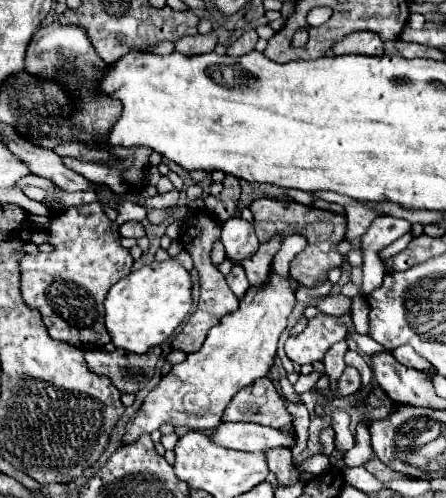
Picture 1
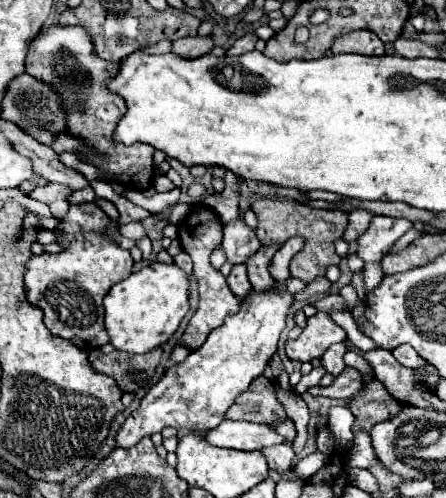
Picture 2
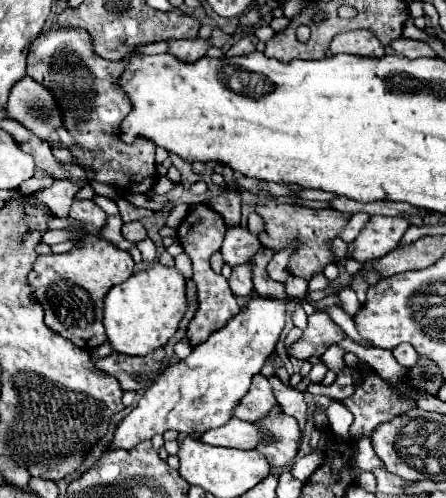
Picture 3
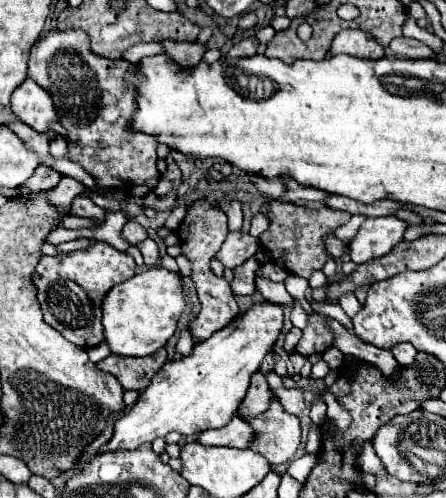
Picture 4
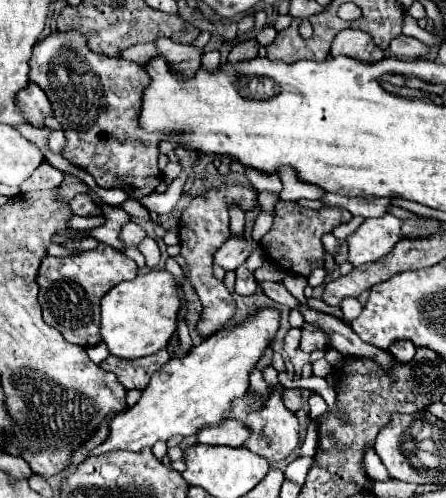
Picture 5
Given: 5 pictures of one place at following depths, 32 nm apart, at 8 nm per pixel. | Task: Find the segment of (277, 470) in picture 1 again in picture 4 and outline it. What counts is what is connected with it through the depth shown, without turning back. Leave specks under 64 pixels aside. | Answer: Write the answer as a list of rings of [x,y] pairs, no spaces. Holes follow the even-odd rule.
[[[276,398],[272,400],[270,408],[262,416],[248,420],[248,424],[252,424],[252,428],[256,430],[256,440],[250,448],[254,448],[258,454],[262,454],[272,466],[286,464],[296,454],[296,450],[300,446],[300,422],[296,416],[286,414],[282,404]]]

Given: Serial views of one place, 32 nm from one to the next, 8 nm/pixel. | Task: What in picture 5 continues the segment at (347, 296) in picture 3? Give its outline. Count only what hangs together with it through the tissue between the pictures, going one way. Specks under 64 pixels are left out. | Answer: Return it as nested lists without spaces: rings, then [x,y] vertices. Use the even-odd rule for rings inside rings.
[[[348,298],[348,300],[342,300],[342,306],[340,306],[340,308],[342,308],[346,320],[352,322],[352,320],[358,316],[358,312],[362,310],[362,304],[360,304],[356,298]]]

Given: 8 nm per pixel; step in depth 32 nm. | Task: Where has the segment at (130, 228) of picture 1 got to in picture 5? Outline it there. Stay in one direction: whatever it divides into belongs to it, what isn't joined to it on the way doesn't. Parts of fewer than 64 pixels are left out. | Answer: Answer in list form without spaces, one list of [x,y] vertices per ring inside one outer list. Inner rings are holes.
[[[130,220],[128,224],[124,224],[124,228],[120,232],[120,238],[126,244],[126,248],[130,248],[130,246],[138,246],[146,238],[146,232],[144,232],[144,228],[140,224]]]

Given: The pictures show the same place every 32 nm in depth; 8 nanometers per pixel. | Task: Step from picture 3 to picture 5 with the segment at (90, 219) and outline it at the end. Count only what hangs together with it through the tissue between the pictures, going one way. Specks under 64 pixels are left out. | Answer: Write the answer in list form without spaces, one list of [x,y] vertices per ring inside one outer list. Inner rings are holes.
[[[76,194],[74,196],[72,212],[78,216],[102,216],[102,208],[98,208],[88,194]]]

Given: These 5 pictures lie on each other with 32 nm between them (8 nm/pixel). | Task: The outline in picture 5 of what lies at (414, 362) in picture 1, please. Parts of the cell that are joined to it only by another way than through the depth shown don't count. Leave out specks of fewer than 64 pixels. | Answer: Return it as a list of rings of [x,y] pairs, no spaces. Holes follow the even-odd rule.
[[[396,342],[396,344],[392,344],[390,346],[390,354],[398,360],[398,362],[402,362],[402,364],[408,364],[408,362],[412,362],[412,358],[414,358],[414,354],[416,354],[416,348],[412,346],[412,342]]]

